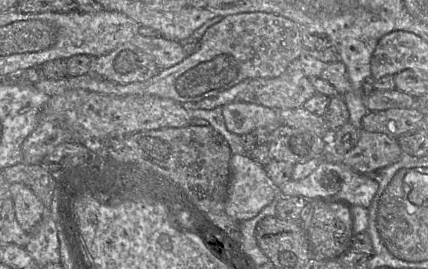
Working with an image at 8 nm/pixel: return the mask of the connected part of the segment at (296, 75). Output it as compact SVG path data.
M296 59L290 63L284 73L277 77L249 78L215 96L202 99L196 103L186 103L183 105L186 108L211 110L232 102L246 102L263 105L274 110L295 109L303 106L316 93L318 92L309 77L305 75L300 60Z

